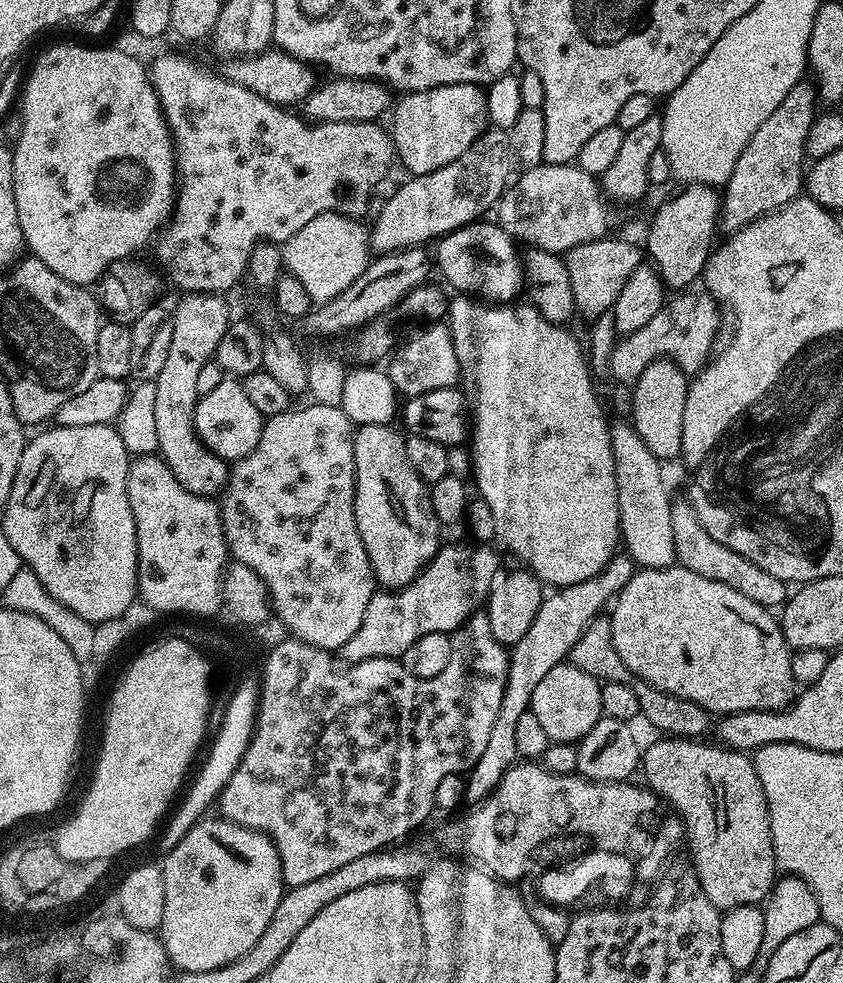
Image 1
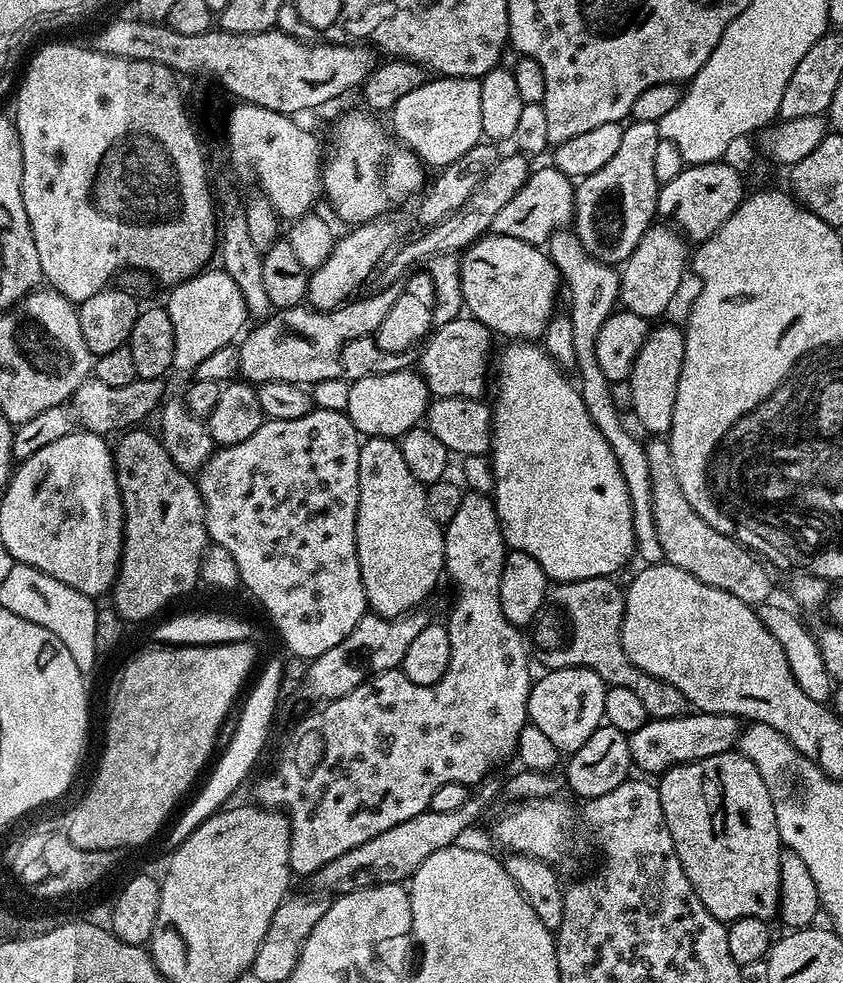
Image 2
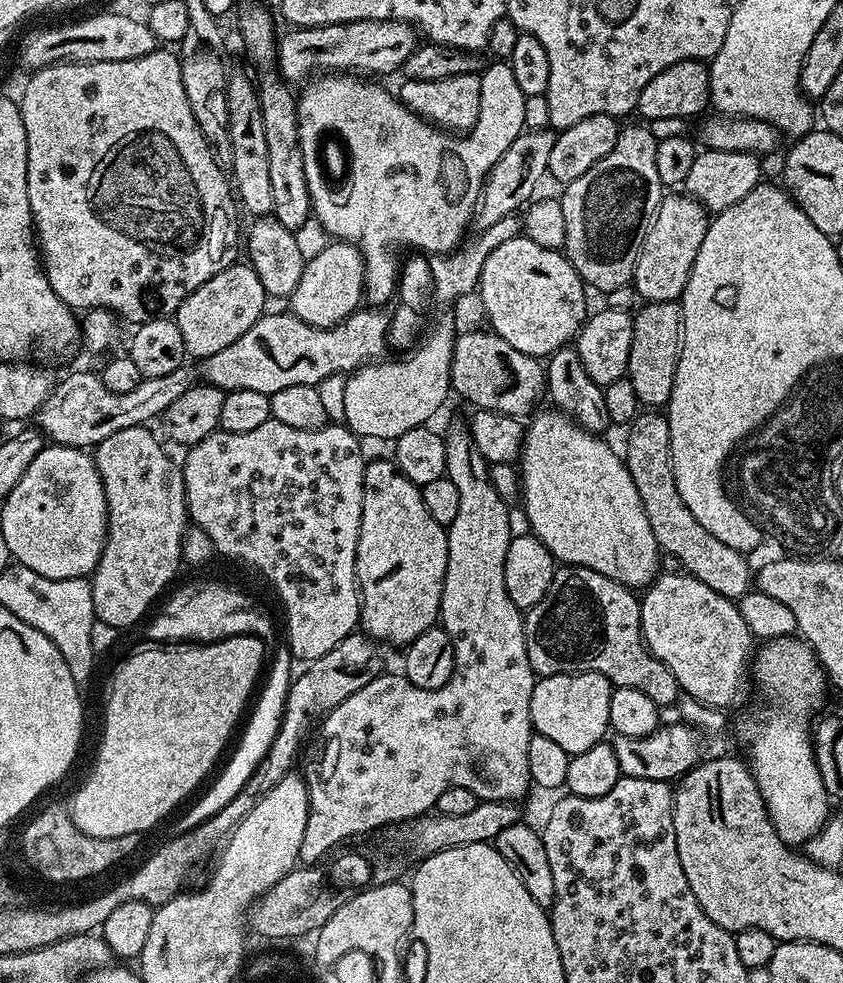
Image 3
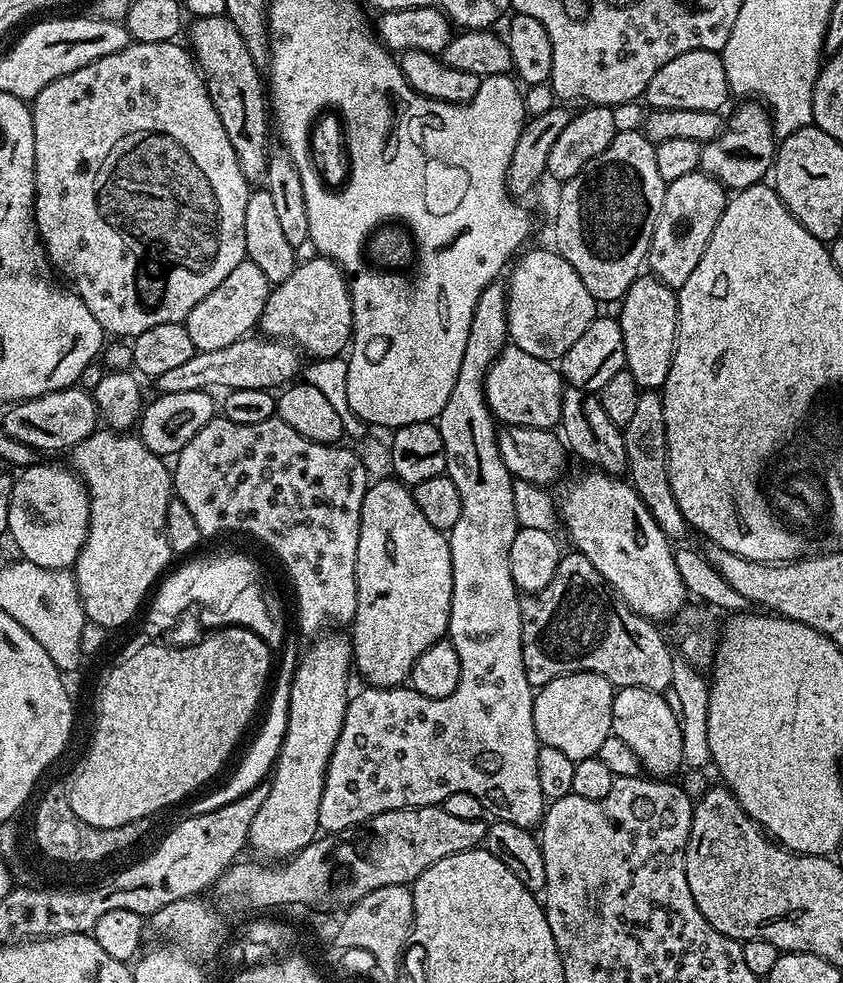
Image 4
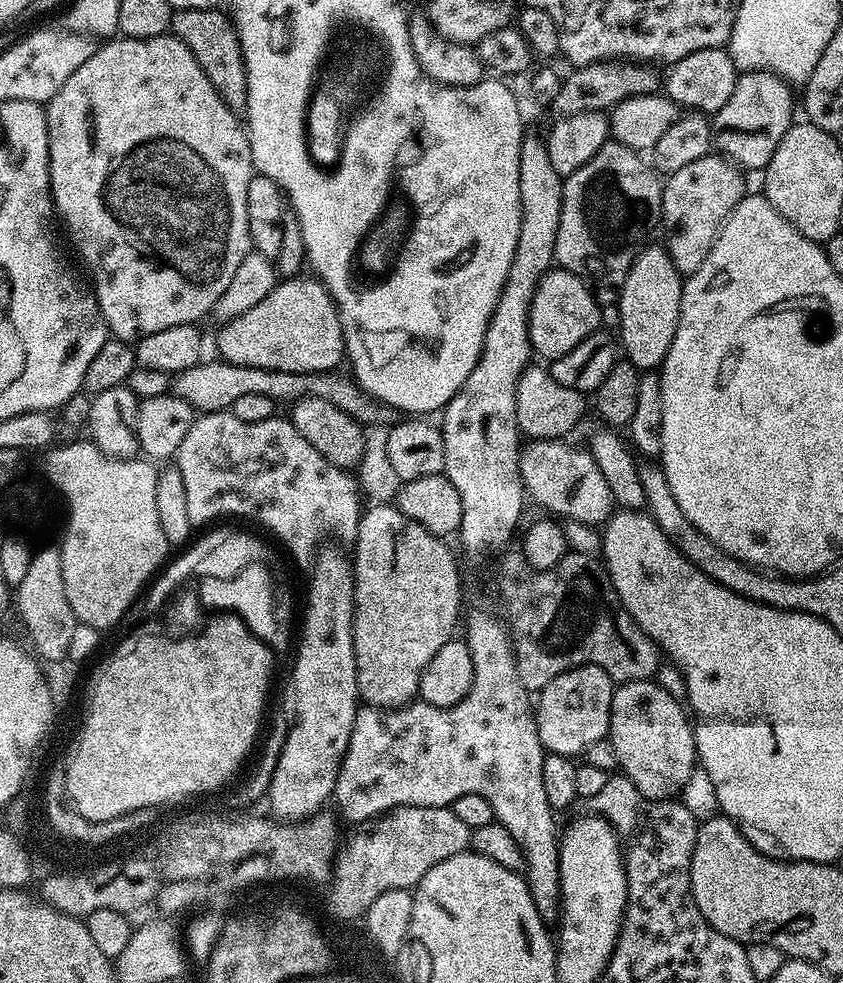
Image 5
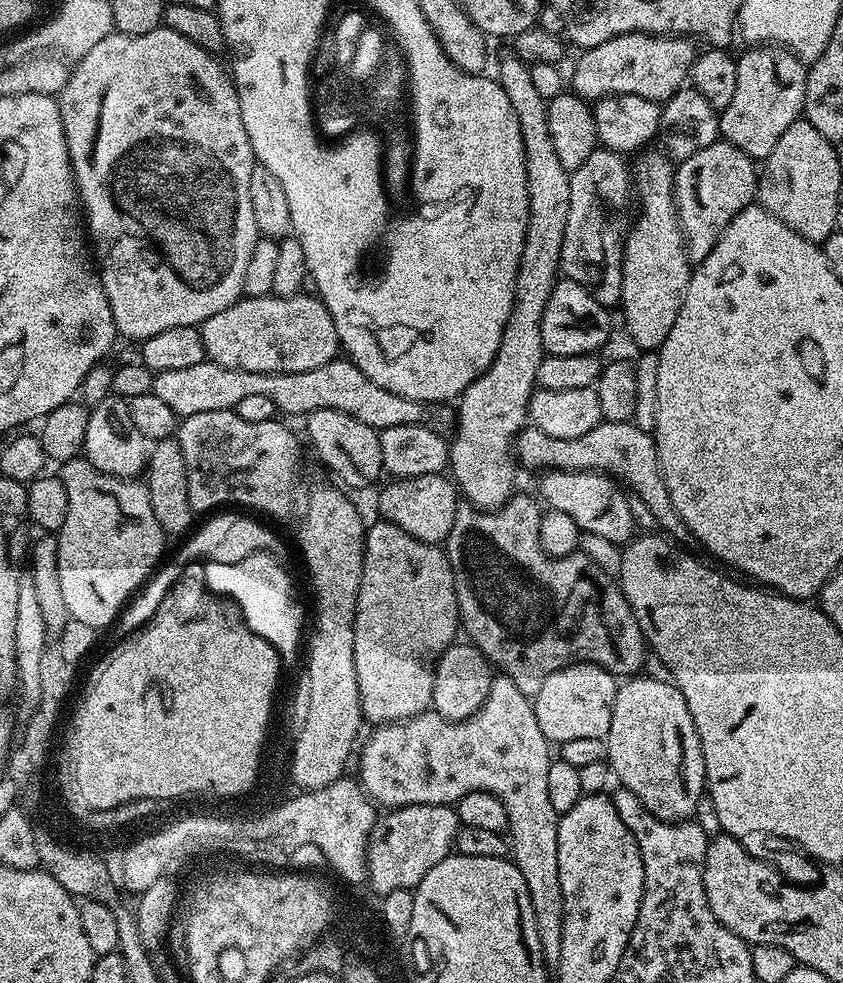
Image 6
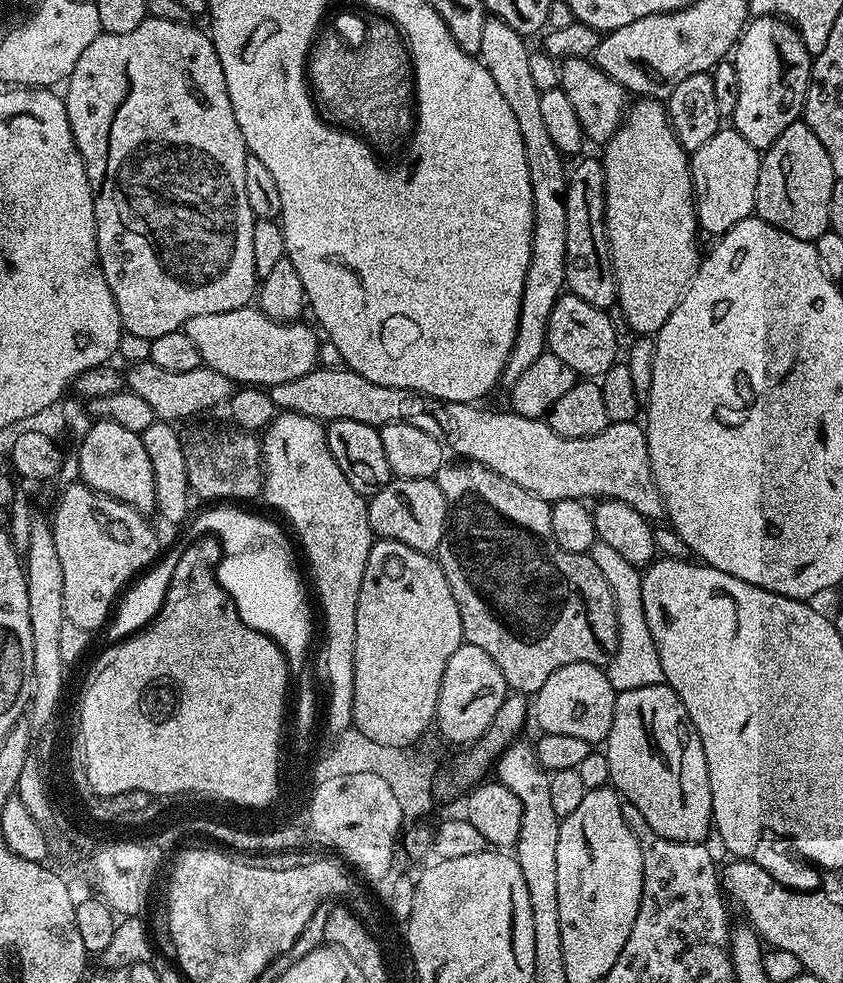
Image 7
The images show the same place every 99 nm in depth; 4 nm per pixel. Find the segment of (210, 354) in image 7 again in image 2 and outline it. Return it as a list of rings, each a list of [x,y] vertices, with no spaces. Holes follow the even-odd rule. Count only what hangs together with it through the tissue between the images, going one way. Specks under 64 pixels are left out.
[[[392,218],[368,220],[365,224],[349,227],[344,237],[333,243],[322,266],[311,269],[308,277],[307,303],[318,312],[330,312],[351,301],[368,280],[368,275],[381,267],[382,261],[401,243],[400,228]]]

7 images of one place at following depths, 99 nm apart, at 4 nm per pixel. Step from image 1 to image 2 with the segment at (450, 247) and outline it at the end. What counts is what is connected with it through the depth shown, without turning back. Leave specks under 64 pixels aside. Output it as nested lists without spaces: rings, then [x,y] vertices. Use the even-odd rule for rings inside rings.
[[[485,234],[464,249],[459,257],[460,281],[464,308],[472,319],[482,322],[493,333],[501,332],[520,342],[532,342],[543,337],[547,324],[557,311],[556,295],[562,292],[562,277],[552,261],[551,255],[543,247],[522,242],[516,236]]]

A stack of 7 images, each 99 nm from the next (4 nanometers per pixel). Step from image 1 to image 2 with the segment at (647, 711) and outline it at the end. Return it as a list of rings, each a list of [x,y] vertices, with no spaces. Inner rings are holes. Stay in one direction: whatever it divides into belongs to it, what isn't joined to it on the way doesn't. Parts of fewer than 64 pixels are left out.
[[[607,576],[598,578],[586,578],[585,580],[575,580],[565,584],[553,583],[548,590],[548,597],[544,599],[544,605],[538,610],[536,619],[530,625],[530,648],[545,665],[545,669],[554,668],[593,668],[593,670],[603,678],[605,685],[613,688],[625,688],[634,690],[638,698],[642,698],[642,706],[646,706],[649,717],[654,720],[662,718],[678,718],[689,711],[690,705],[686,694],[670,682],[654,678],[642,670],[638,670],[628,660],[628,655],[624,653],[624,646],[620,640],[620,631],[624,621],[624,593],[625,589],[615,584],[615,579]]]

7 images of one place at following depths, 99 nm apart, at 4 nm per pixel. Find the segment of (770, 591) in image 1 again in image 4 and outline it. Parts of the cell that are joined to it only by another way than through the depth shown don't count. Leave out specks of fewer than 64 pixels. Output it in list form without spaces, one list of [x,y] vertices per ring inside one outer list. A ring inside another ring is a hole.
[[[641,391],[636,413],[626,422],[623,429],[628,463],[626,476],[633,490],[642,498],[642,502],[650,510],[654,522],[667,534],[669,540],[680,542],[690,532],[688,519],[682,514],[678,502],[674,498],[674,490],[670,490],[670,470],[668,469],[668,443],[666,442],[666,410],[664,398],[659,391]]]

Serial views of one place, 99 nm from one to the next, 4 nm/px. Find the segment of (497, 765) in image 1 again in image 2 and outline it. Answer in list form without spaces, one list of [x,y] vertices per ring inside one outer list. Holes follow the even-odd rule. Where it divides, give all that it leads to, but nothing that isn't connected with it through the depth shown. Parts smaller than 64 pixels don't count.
[[[489,778],[479,785],[469,795],[469,798],[458,810],[442,810],[441,812],[426,811],[422,814],[414,814],[414,818],[406,818],[406,822],[398,822],[398,826],[390,826],[390,830],[382,830],[382,834],[377,834],[375,838],[370,838],[370,842],[362,842],[354,850],[346,854],[338,854],[338,858],[332,859],[326,866],[320,868],[315,873],[312,882],[319,887],[319,891],[332,892],[331,894],[343,894],[354,892],[361,887],[360,872],[365,872],[369,876],[372,884],[404,884],[411,880],[412,876],[430,858],[430,854],[443,848],[453,847],[456,840],[492,803],[496,796],[501,795],[501,781],[496,778]]]

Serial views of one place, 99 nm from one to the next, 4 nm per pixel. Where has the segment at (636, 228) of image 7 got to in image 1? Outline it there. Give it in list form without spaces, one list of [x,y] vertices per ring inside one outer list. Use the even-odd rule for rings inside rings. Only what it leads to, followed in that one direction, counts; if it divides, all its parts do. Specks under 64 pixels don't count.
[[[665,358],[650,362],[650,366],[646,366],[646,370],[642,370],[642,374],[632,385],[634,410],[630,422],[638,430],[638,438],[642,438],[642,442],[646,442],[650,454],[657,456],[661,462],[669,462],[668,460],[672,459],[675,461],[682,450],[682,418],[686,415],[686,394],[688,393],[689,383],[689,373],[683,372],[676,363]]]

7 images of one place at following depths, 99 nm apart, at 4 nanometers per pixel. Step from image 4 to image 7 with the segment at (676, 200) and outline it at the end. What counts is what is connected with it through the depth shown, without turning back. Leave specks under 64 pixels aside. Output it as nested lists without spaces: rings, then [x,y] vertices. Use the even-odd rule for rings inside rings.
[[[722,126],[691,153],[692,193],[696,196],[696,222],[701,233],[719,238],[756,210],[761,149],[750,146],[731,126]]]

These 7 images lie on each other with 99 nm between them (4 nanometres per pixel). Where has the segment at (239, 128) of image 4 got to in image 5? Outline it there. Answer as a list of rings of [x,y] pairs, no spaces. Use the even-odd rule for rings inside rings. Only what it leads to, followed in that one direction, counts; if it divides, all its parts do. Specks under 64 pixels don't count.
[[[220,8],[176,10],[172,14],[171,31],[188,47],[190,54],[198,58],[198,66],[206,70],[206,78],[210,78],[210,84],[218,90],[226,106],[243,109],[248,102],[246,62],[231,15]]]

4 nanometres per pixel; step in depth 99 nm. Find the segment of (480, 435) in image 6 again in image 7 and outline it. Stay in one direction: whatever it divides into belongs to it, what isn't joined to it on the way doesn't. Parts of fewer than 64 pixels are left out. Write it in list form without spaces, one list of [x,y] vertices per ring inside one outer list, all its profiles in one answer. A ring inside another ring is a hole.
[[[499,18],[485,19],[482,26],[482,46],[478,53],[481,64],[490,70],[502,98],[514,110],[518,118],[518,130],[522,134],[522,146],[526,146],[526,166],[530,166],[530,186],[532,187],[532,253],[530,266],[526,270],[526,282],[522,290],[522,306],[518,318],[518,330],[510,358],[504,367],[502,377],[505,385],[511,386],[515,380],[522,378],[527,367],[546,351],[548,343],[548,319],[550,310],[554,310],[556,299],[565,291],[566,285],[566,168],[560,160],[561,149],[557,148],[554,138],[546,131],[542,119],[540,94],[530,78],[530,48],[526,46],[525,37],[513,30],[505,20]]]

